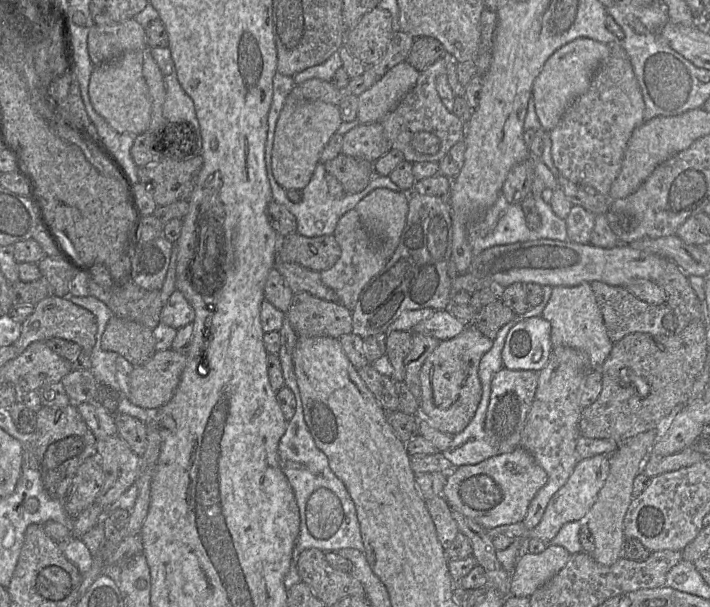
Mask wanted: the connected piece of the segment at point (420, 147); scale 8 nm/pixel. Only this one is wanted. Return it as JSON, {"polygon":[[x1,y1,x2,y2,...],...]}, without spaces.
{"polygon":[[443,56,421,71,412,89,379,122,392,149,401,151,404,160,410,163,439,162,465,137,466,125,453,112,447,110,436,90,436,78,439,74,445,73,448,59,448,56]]}

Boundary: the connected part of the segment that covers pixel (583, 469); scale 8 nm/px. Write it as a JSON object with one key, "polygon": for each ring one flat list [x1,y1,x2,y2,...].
{"polygon":[[599,454,581,459,575,466,567,482,552,496,544,515,537,526,528,530,524,523,515,523,487,529,487,534,493,539,499,534,512,538,537,538,548,543,557,535,559,530,568,522,584,522,598,494,608,477,610,470,610,455]]}

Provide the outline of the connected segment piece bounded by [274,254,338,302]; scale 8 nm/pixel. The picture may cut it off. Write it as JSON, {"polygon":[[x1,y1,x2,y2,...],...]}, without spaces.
{"polygon":[[277,254,274,268,282,275,294,294,308,292,325,301,338,302,336,293,321,281,320,272,282,260,279,254]]}

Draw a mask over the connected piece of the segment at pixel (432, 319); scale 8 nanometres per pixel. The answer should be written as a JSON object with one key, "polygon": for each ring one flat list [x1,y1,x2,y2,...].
{"polygon":[[447,309,437,310,430,317,415,324,409,331,434,337,440,341,455,338,470,324,457,319]]}

